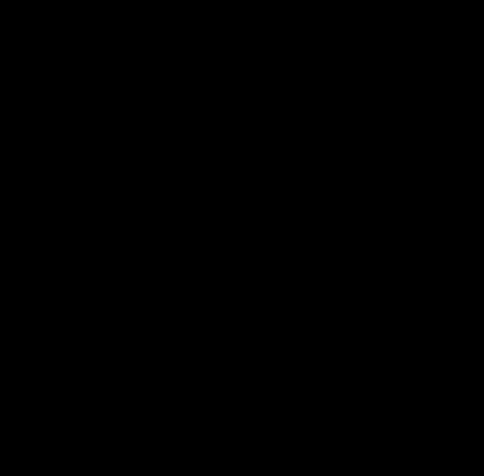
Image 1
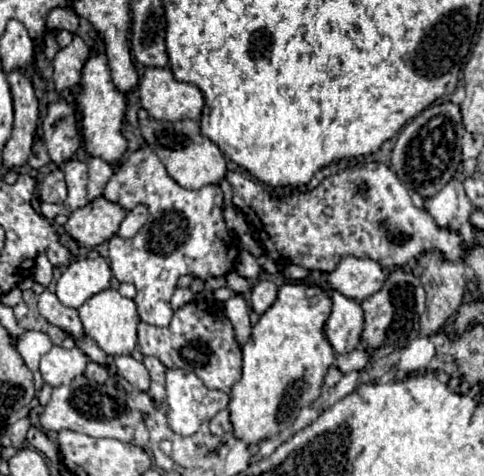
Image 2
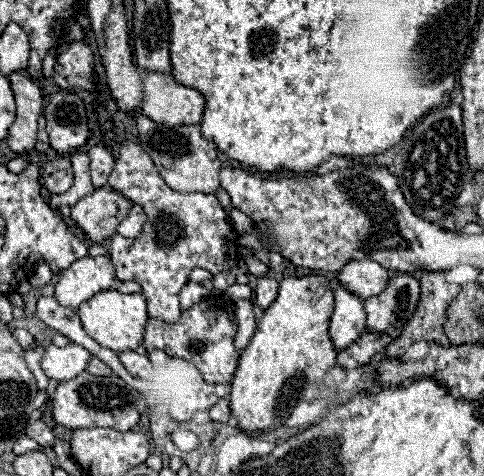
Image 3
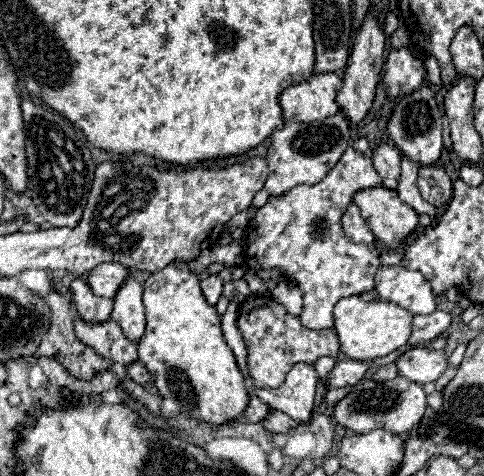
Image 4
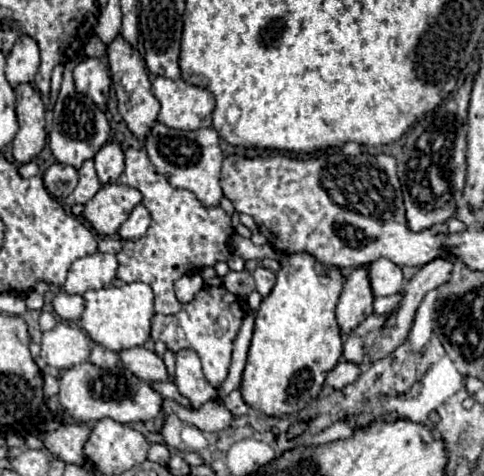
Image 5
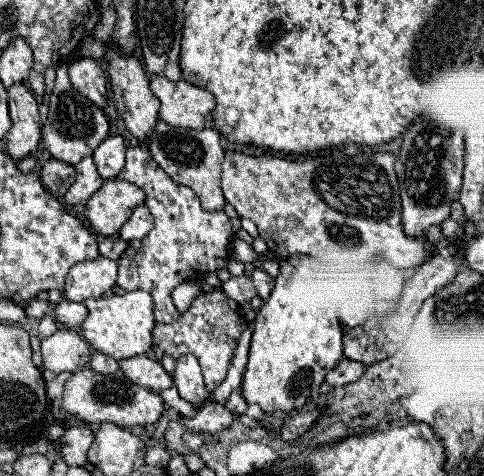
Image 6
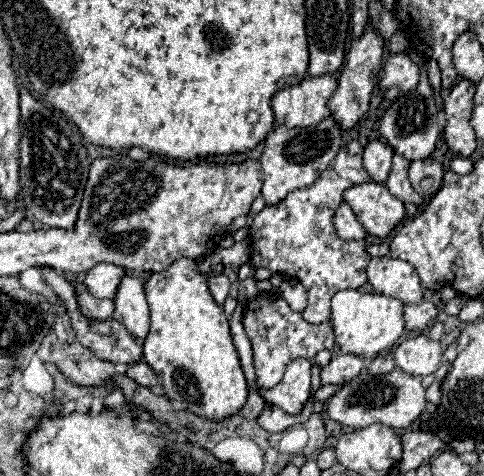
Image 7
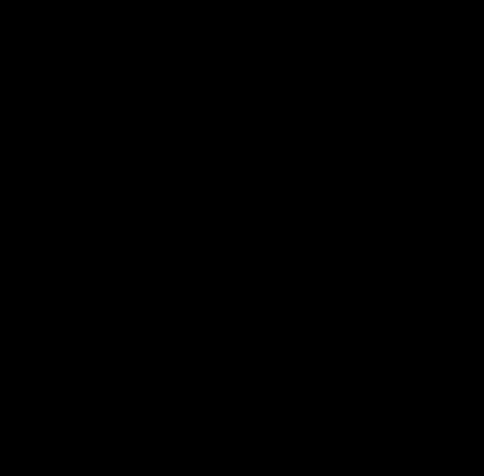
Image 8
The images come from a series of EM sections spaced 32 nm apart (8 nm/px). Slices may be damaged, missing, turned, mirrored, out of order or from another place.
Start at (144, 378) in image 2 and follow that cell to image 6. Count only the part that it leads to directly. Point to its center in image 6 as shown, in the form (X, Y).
(149, 374)

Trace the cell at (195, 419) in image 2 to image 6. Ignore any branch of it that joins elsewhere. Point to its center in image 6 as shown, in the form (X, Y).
(189, 379)

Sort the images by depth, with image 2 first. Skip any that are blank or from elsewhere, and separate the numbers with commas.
2, 3, 4, 7, 5, 6

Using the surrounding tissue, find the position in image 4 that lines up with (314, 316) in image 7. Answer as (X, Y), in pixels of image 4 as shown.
(313, 322)

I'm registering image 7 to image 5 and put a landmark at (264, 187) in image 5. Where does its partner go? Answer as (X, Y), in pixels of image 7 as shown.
(220, 190)

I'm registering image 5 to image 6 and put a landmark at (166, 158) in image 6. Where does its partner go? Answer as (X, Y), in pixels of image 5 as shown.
(165, 161)

